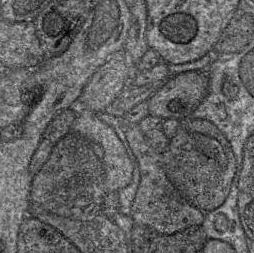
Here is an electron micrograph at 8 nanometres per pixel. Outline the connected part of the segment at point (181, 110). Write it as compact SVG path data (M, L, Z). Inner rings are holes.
M205 70L173 75L147 99L149 115L181 120L195 110L208 90L209 77Z

